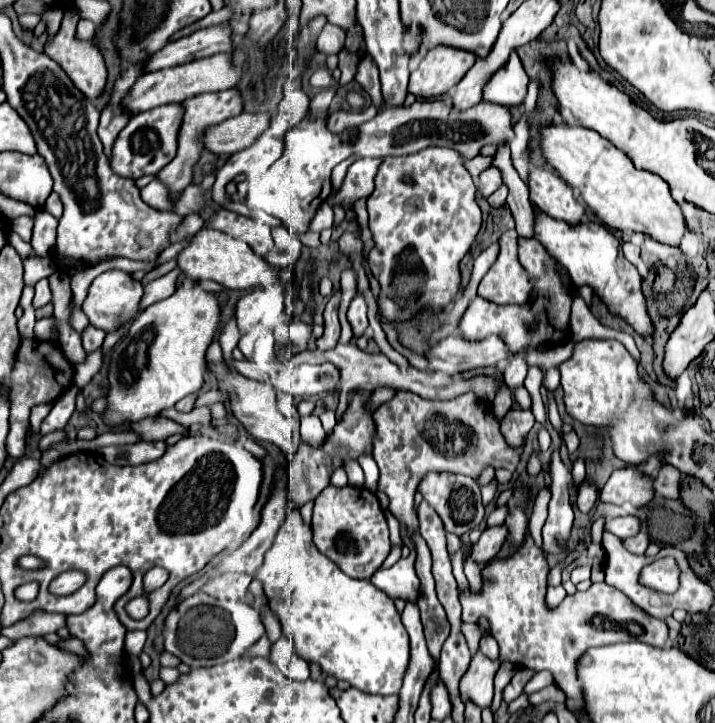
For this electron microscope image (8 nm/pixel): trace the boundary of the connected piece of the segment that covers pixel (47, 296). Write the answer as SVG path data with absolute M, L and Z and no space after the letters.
M43 278L35 285L36 295L34 295L34 307L42 307L46 303L50 303L52 292L49 286L48 278Z

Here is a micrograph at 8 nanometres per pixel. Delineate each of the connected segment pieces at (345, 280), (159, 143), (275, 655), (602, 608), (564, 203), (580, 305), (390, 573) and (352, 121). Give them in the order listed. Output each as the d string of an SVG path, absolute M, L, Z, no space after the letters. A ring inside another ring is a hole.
M354 269L342 271L340 287L342 287L342 311L340 311L340 319L346 319L346 307L348 307L348 303L354 299L354 295L356 295L356 291L358 291L356 271L354 271Z
M162 105L162 109L150 109L150 111L134 115L128 121L128 125L120 131L112 147L112 159L110 159L112 171L128 179L156 175L176 155L176 137L178 137L180 123L182 123L180 105Z
M280 637L280 641L272 645L272 651L270 651L270 657L268 657L268 659L270 659L280 671L286 671L292 655L294 655L294 645L292 645L292 641L286 641L286 637Z
M528 533L526 543L512 553L506 559L494 559L490 561L484 569L484 589L480 595L476 593L460 593L460 603L462 603L462 621L464 623L476 623L478 617L486 617L490 621L490 633L492 637L498 641L500 645L500 659L498 661L490 661L484 655L474 655L470 669L464 673L462 677L462 699L470 699L480 707L488 707L492 703L492 695L494 695L494 675L500 667L502 661L512 661L518 667L528 667L534 671L550 671L554 675L554 683L566 693L566 697L570 699L582 699L582 685L578 681L578 661L580 657L590 649L590 647L602 647L602 645L614 645L614 643L622 643L622 641L656 641L656 647L666 647L668 645L668 625L656 617L646 615L642 609L638 609L638 605L634 605L628 597L624 597L622 591L610 587L608 583L594 583L588 591L584 593L576 593L576 595L568 595L560 607L556 607L554 611L546 609L544 603L544 595L547 592L547 577L549 574L549 565L547 563L542 549L534 543L532 535ZM594 617L602 617L602 625L594 625L592 619Z
M544 169L530 171L530 201L546 215L566 221L568 225L582 223L582 217L586 215L586 209L576 201L572 187Z
M576 291L572 299L572 313L570 313L570 339L582 341L582 339L616 339L620 341L628 353L640 361L640 351L634 343L634 337L616 329L610 329L602 325L588 309L588 305L582 301L582 295Z
M412 549L410 557L400 559L390 569L374 573L374 577L370 581L392 599L402 597L404 601L416 601L420 583L418 583L416 571L414 571L414 559L416 557L414 557L414 549Z
M371 104L360 112L337 111L328 118L328 129L335 134L341 133L344 129L359 126L362 123L374 118L381 110Z

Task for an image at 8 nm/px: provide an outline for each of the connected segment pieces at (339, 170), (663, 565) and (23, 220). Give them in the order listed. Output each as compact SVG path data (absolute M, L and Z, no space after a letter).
M350 157L350 159L342 161L342 165L336 165L336 167L334 167L334 171L332 171L332 185L334 185L336 189L342 185L344 175L346 175L346 169L348 169L354 161L356 161L356 157Z
M666 557L666 559L654 561L648 567L644 567L642 581L646 587L662 591L662 593L670 593L670 591L678 589L680 587L680 569L678 569L674 557Z
M22 215L12 221L12 231L16 231L24 241L30 241L34 227L34 215Z

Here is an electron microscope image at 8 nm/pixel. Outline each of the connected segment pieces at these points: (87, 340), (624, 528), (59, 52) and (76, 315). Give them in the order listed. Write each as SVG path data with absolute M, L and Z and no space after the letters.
M90 325L90 327L82 333L84 349L86 349L88 353L92 353L92 351L100 349L100 347L102 347L102 343L104 343L104 337L106 337L106 333L102 333L102 329L94 329L94 327Z
M628 515L628 517L616 517L616 519L606 519L606 529L610 529L614 535L628 539L640 533L642 529L642 521L636 515Z
M68 7L64 9L64 19L62 19L62 25L58 29L58 33L46 41L44 45L44 53L48 57L52 57L64 71L66 75L72 79L72 83L86 95L90 97L92 101L96 101L96 97L102 93L104 85L106 85L106 65L104 65L104 59L100 55L100 51L90 43L90 41L80 41L76 39L76 23L78 23L78 13L74 11L74 8Z
M72 307L72 327L82 333L82 329L86 329L86 325L90 325L90 321L88 321L88 317L82 313L82 309L74 309L74 307Z

